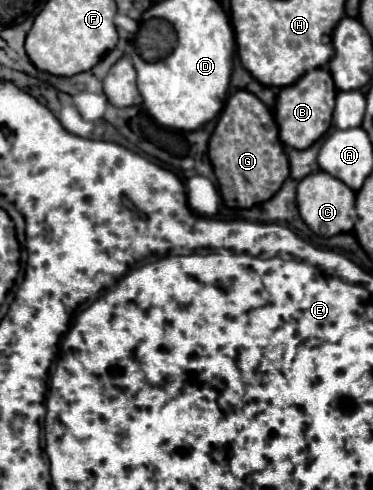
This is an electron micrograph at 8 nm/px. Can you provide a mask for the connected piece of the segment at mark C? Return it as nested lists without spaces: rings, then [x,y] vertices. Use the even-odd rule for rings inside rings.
[[[316,171],[312,175],[306,175],[298,183],[296,203],[298,203],[300,217],[304,219],[304,223],[316,235],[332,237],[332,235],[338,235],[338,233],[350,233],[352,227],[354,227],[354,221],[356,221],[356,193],[346,183],[342,183],[340,179],[332,177],[326,171]]]

